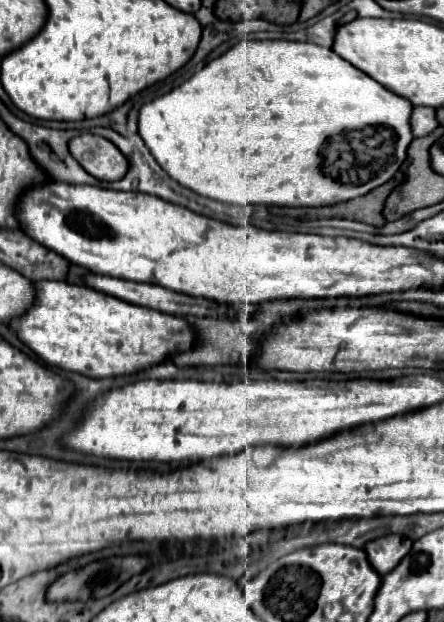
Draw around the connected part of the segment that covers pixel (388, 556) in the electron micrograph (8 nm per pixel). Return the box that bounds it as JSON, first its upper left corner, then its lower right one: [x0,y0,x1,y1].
[364,534,412,576]

